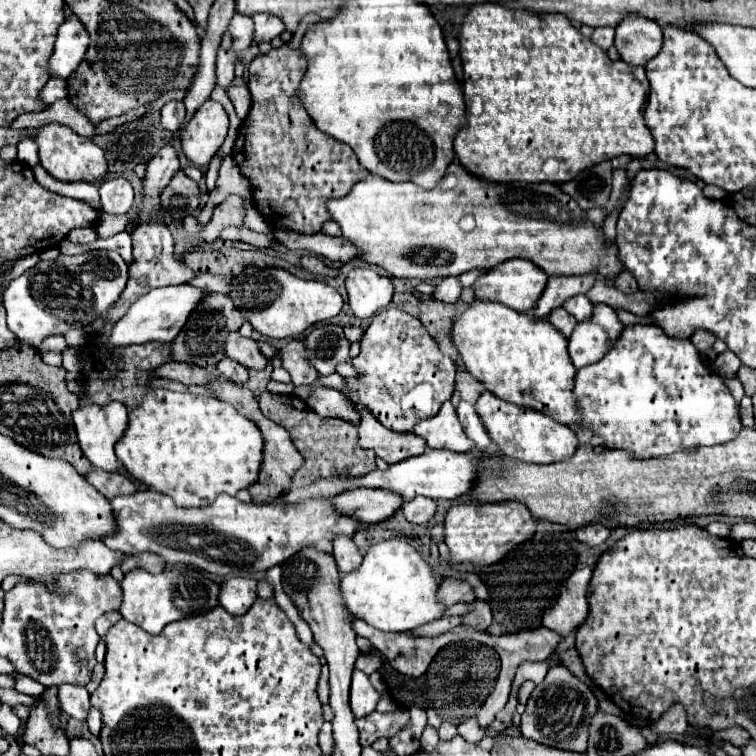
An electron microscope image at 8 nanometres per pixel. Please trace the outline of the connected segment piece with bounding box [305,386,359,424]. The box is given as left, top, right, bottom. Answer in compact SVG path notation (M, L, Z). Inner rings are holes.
M311 386L311 392L307 396L307 406L311 410L315 410L321 416L339 416L345 418L353 424L357 424L357 410L353 406L353 402L349 402L341 392L337 392L335 388L327 388L327 386Z

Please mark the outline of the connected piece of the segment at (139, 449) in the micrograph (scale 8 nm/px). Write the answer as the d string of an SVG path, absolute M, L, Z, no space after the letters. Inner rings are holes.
M165 388L149 390L149 392L143 396L141 404L129 410L129 426L127 426L127 430L123 432L123 436L119 438L119 442L115 444L115 454L117 454L117 458L121 460L121 464L125 466L125 470L127 470L135 480L139 480L141 484L145 484L147 488L171 496L171 498L177 502L177 506L203 506L205 502L213 502L219 494L235 496L241 488L247 488L251 482L257 480L257 470L259 470L259 464L261 464L261 450L263 450L263 438L261 438L259 428L257 428L249 418L241 416L231 404L227 404L227 402L223 402L223 400L219 400L219 398L213 398L213 396L195 396L195 394L191 394L191 392L173 392L173 390L165 390Z

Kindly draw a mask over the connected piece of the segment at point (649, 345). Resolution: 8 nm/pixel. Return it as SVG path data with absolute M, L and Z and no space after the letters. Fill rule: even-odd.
M657 324L625 326L611 350L595 364L577 370L575 388L581 428L593 432L609 450L625 450L633 458L667 456L695 446L715 446L731 442L741 430L741 416L735 398L723 378L701 362L691 340L673 340Z

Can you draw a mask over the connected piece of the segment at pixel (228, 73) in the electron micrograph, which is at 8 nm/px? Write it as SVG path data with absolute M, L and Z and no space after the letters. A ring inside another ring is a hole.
M219 50L217 54L217 82L227 90L231 86L231 80L233 80L233 58L237 54L233 50Z

